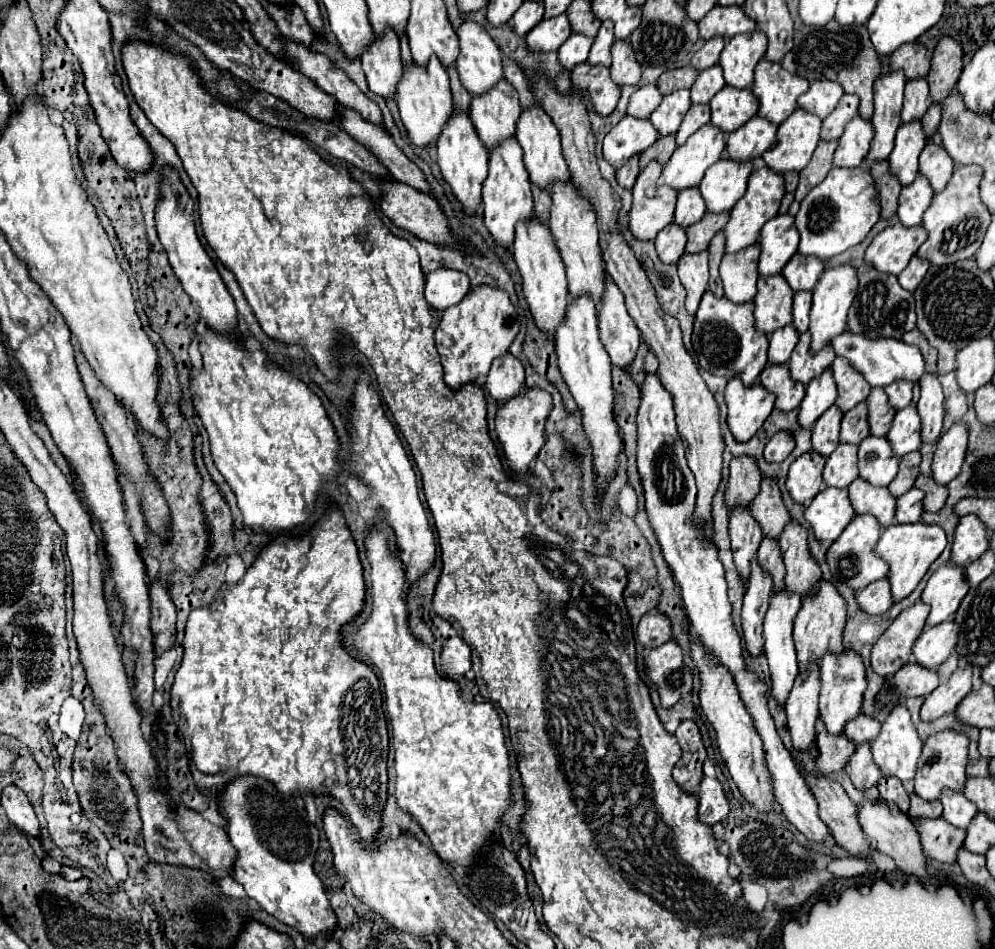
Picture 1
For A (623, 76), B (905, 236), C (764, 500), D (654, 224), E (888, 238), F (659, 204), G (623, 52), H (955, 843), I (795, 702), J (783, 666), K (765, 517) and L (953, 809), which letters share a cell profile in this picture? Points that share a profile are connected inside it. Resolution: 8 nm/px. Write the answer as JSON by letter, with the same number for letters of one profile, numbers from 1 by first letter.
{"A":1,"B":2,"C":3,"D":4,"E":2,"F":4,"G":1,"H":5,"I":6,"J":7,"K":3,"L":8}

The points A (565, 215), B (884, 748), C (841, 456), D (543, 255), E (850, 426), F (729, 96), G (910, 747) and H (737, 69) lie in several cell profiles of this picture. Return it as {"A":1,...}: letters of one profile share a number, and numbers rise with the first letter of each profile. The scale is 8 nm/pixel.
{"A":1,"B":2,"C":3,"D":4,"E":5,"F":6,"G":2,"H":7}

